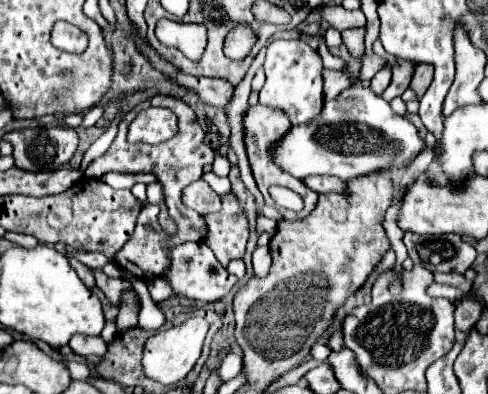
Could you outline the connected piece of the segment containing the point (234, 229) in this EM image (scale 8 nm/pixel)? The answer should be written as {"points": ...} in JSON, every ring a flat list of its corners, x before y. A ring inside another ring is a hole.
{"points":[[233,190,221,196,221,204,219,212,203,216,207,224,205,244,215,252,221,264,227,266,231,260,243,258,249,238,249,222]]}

